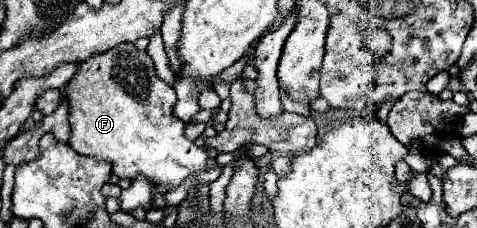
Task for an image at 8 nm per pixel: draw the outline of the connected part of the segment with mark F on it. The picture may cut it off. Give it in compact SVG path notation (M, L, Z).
M120 43L104 53L94 55L92 59L82 61L80 73L76 73L76 77L68 83L64 93L70 101L70 147L80 155L112 163L112 171L120 179L134 181L138 175L144 175L154 185L176 189L184 185L186 179L194 173L206 171L208 153L204 147L198 147L184 135L186 123L172 115L176 93L156 75L154 63L146 51L140 51L130 43Z

